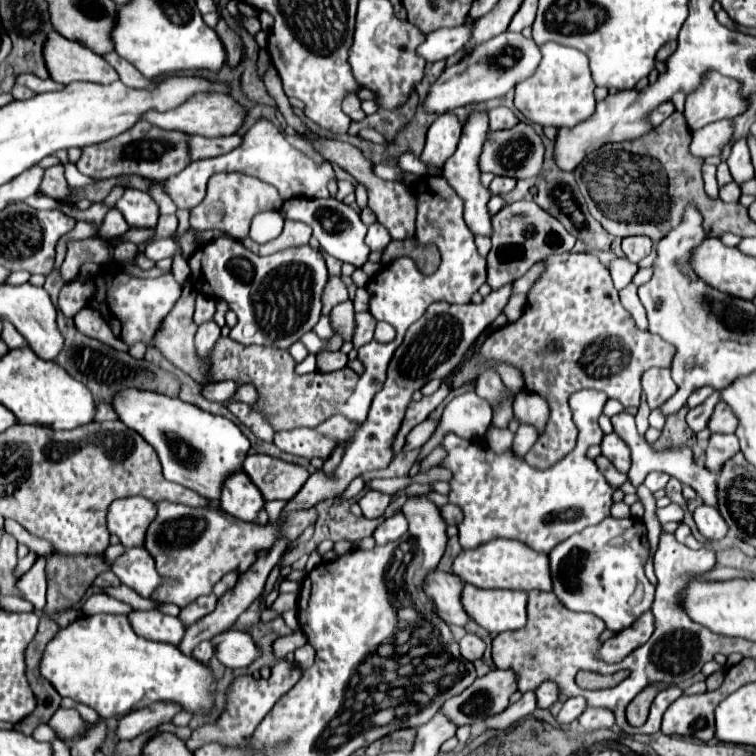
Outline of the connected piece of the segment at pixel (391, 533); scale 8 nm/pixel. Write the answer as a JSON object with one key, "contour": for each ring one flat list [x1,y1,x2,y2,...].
{"contour":[[399,512,399,514,395,514,393,518,383,520,383,522,377,526,377,530,373,532,373,538,375,538,377,544,393,542,393,540,397,540,399,536,403,536,403,534,407,532,407,526,409,526,409,522,407,522,405,514]]}

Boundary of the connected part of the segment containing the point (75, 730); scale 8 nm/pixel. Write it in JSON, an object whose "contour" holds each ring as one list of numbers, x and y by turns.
{"contour":[[59,708,53,714,53,718,49,720,49,726,57,732,57,736,61,740,65,740,65,738,71,738,71,736,79,734,81,728,85,726,85,722,81,720,77,710,63,710,63,708]]}

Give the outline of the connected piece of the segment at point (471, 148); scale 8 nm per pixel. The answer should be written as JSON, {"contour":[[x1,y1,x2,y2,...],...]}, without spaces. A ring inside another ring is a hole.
{"contour":[[473,112,469,116,469,122,463,126,463,134,461,134,461,140,459,140,459,146,457,146,455,154,449,156,447,162,445,162,445,178,457,190,457,194,465,200,465,222,467,222,469,230,475,236,491,238,493,226,491,226,491,214,489,214,489,208,487,208,487,202,489,202,491,194,479,182,479,174,481,172,479,172,479,166,477,166,477,158,481,154,481,146,483,146,487,130,489,130,487,112]]}

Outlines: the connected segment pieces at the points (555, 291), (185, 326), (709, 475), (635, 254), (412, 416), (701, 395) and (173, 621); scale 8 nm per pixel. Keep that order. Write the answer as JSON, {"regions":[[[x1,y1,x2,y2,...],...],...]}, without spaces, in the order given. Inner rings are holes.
{"regions":[[[565,252,565,254,553,254,549,258,543,260,543,264,547,264,545,272,539,276,539,280,531,286,529,294,527,294,527,304,523,310,523,316,513,322,507,324,499,330,493,330,483,348,481,354,485,358,495,358,495,360,505,360,517,368,523,370,523,378,525,378,525,388,541,394,551,408,551,416,549,422,545,426,545,432,537,438,537,442,533,444,533,448,527,452,527,462,535,468,547,468,551,464,555,464,557,460,565,458,577,442,577,426,573,422,571,416,571,408,569,408,569,396,577,390,583,388,593,388,593,390,601,390,605,392,609,398,619,400,625,408,637,408,639,406,639,396,641,396,641,376,645,370,659,366,659,368,669,368,675,348,667,342,663,342,663,338,651,334,651,332,643,332,635,326,633,318,627,314,627,310,621,306,617,290,611,282,609,270,599,262,599,258,591,252]],[[183,284,181,298,177,300,175,308,165,316,165,322,161,322,153,340,155,340,155,348,173,366,195,378,199,384,205,384,207,380,205,366,195,356,195,346,193,346,195,298,197,298,197,290,193,288,193,284]],[[621,412,621,414,615,414,611,418,613,422,613,428,615,428,615,434,621,436,621,440,631,448,631,458,633,458,633,464,631,464,631,470,627,472,629,476,629,482,633,486,639,486,645,476,651,472,651,470,659,470,659,472,667,472,669,476,677,478,679,482,691,486,701,498,705,504,709,506,715,506,717,504,717,486,715,486,715,480,717,480,717,474,713,474,711,470,705,470,705,466,699,466,693,458,693,452,689,448,673,448,673,450,655,450,647,440,645,436,641,436,635,428,635,418,627,412]],[[629,236,629,238,623,238,623,252,625,252,627,260,639,262,645,256,649,256,645,252,651,252,651,248,645,248,645,244,649,244,653,248,653,242,647,236]],[[443,382,441,388,439,388,435,394,423,396,419,402,411,402,411,404,409,404,407,414,405,414,405,418,403,418,403,424,401,424,401,430,399,430,399,434,397,434,397,440,393,442,395,454,399,454,399,452,403,450,403,446,405,446,405,436,411,432,411,428,417,426,419,422,427,420,429,414,443,402,443,398,445,398,447,394,449,394,449,386]],[[711,386,699,388,697,392,693,392,693,394,691,394,691,398,687,400,687,406,689,406,689,408,695,408,695,406,699,406,699,404,701,404,701,402,703,402,703,400,705,400,705,398,711,394,711,392,713,392,713,388,711,388]],[[133,610,129,614,129,622,139,636,147,640,155,640,155,642,167,642,173,646,179,646,187,630,179,618,165,616,157,610,147,610,147,612]]]}

